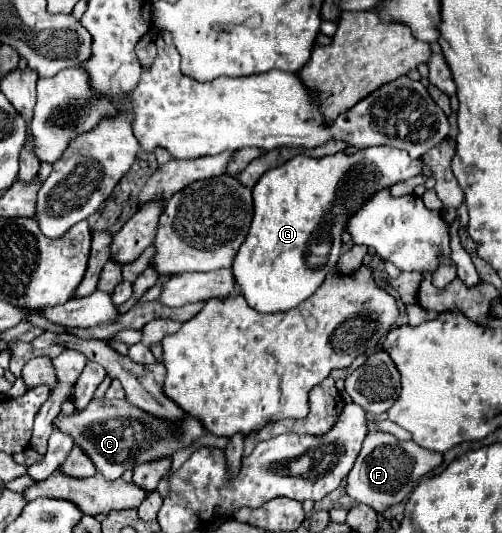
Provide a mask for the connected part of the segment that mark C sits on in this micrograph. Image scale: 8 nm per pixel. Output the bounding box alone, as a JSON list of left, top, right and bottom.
[53,398,205,480]

